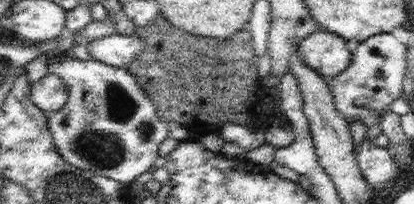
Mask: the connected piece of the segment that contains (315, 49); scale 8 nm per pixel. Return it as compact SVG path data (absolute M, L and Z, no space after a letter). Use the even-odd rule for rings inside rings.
M321 29L302 43L307 63L328 79L338 78L354 62L355 45L341 35Z

